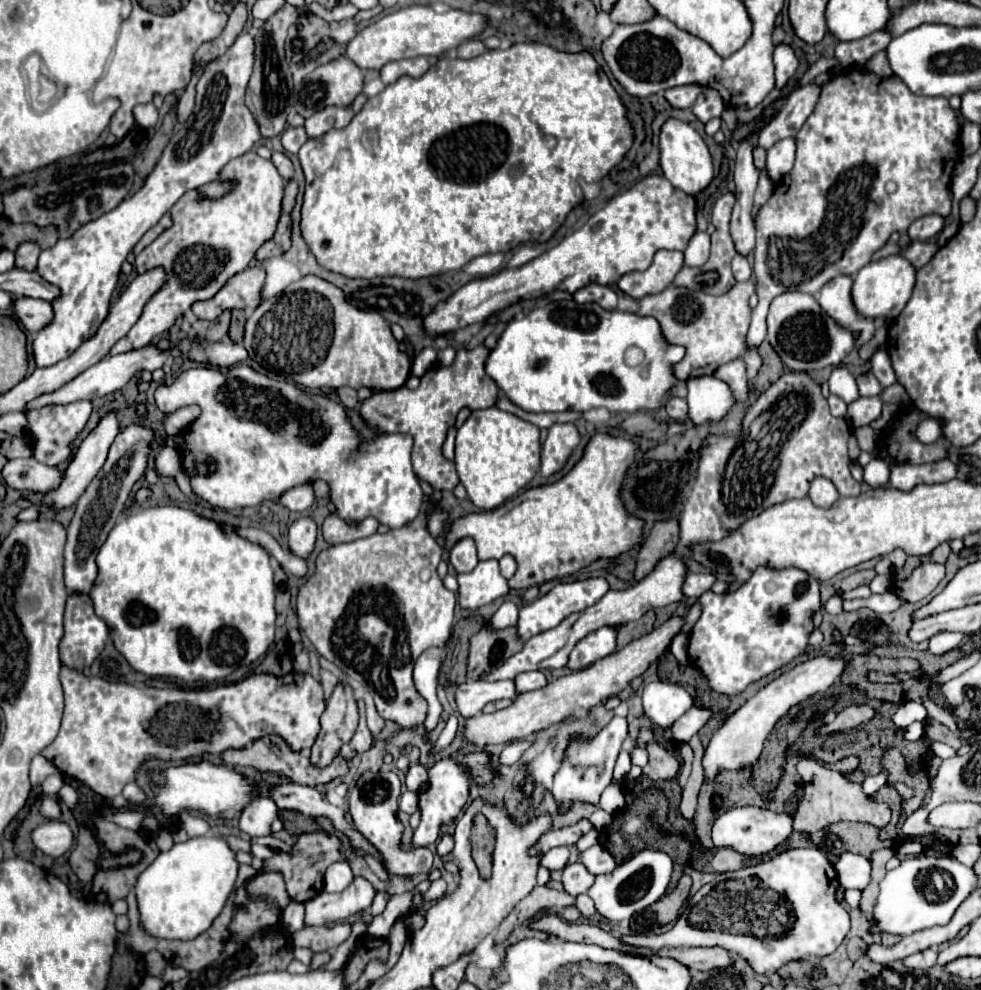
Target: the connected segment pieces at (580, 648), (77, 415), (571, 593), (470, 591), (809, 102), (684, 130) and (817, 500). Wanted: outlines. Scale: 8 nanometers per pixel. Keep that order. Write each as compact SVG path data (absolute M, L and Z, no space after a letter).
M612 626L598 628L586 634L569 655L566 667L572 671L584 669L616 649L617 632Z
M79 400L69 405L45 406L40 410L31 410L26 413L30 428L32 428L32 448L34 458L42 464L56 466L64 462L70 456L70 442L76 438L76 434L84 428L92 411L92 402Z
M588 578L582 582L566 582L566 584L556 584L550 592L546 592L544 596L536 598L530 604L524 604L520 608L520 618L518 618L518 634L524 640L530 640L532 636L550 630L554 626L558 626L566 616L570 616L572 612L580 612L586 610L590 606L594 606L604 594L608 592L608 582L604 578Z
M482 560L468 574L456 576L458 578L458 604L466 610L478 610L510 592L508 580L498 570L498 560Z
M808 84L808 86L792 92L788 96L786 108L782 108L782 112L760 132L758 146L768 150L778 140L794 136L802 128L806 118L812 114L812 110L818 102L818 94L820 94L820 86L816 86L816 84Z
M668 118L662 124L658 148L660 148L660 168L662 168L664 176L672 182L672 186L684 190L686 194L696 196L714 178L712 156L708 152L708 146L704 144L702 136L690 124L682 122L682 120L676 120L676 118Z
M814 478L808 490L808 498L820 508L830 508L838 500L838 490L828 478Z

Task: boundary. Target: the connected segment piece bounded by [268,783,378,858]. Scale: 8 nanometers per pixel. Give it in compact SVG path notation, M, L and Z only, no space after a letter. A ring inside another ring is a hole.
M294 783L270 784L268 786L268 796L276 802L278 808L288 808L288 810L298 810L306 816L326 816L334 822L338 830L350 836L352 844L356 846L358 854L370 852L374 858L378 858L376 850L346 822L344 810L338 806L332 806L328 802L327 792L320 788L298 785Z

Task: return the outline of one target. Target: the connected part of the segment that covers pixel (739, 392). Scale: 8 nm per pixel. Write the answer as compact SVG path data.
M736 358L734 362L728 362L728 364L722 364L716 372L714 372L716 378L722 378L728 386L730 386L730 392L734 394L736 400L746 400L748 396L748 390L746 390L746 364Z

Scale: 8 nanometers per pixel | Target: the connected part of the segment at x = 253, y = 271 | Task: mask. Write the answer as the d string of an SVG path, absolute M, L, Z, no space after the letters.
M246 268L242 274L234 274L234 278L230 278L230 282L226 282L226 286L222 286L222 290L218 290L214 298L206 302L194 302L192 312L196 314L196 318L214 320L224 310L246 306L256 308L260 300L260 290L264 286L264 278L266 272L262 268Z

